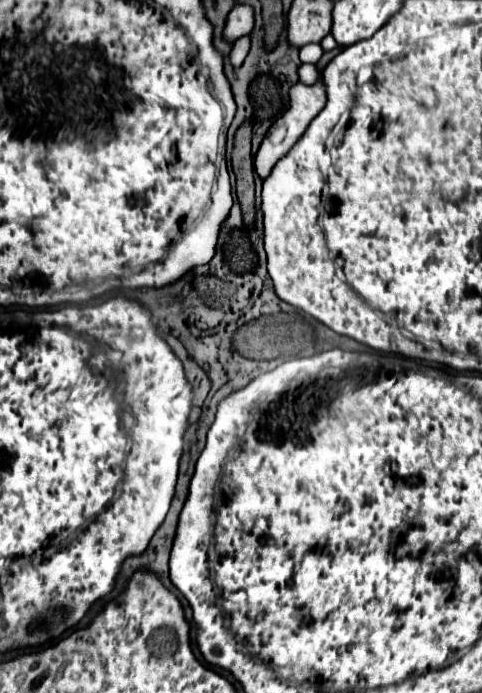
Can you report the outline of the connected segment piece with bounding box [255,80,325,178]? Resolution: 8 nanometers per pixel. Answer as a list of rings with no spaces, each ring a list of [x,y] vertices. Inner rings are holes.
[[[321,80],[315,84],[315,86],[305,86],[305,84],[295,84],[289,92],[291,96],[291,104],[289,104],[289,110],[283,114],[283,118],[279,118],[267,132],[265,140],[261,142],[261,148],[255,156],[255,172],[261,176],[261,178],[267,178],[271,168],[277,164],[277,160],[281,160],[289,150],[291,146],[297,144],[297,140],[303,136],[305,128],[311,124],[311,120],[325,108],[325,88],[321,84]]]

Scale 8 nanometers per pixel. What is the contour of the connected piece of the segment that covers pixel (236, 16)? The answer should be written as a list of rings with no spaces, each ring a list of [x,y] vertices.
[[[239,4],[227,16],[227,24],[225,24],[225,30],[223,30],[223,40],[233,44],[241,36],[251,34],[251,30],[253,30],[253,8],[245,6],[245,4]]]

